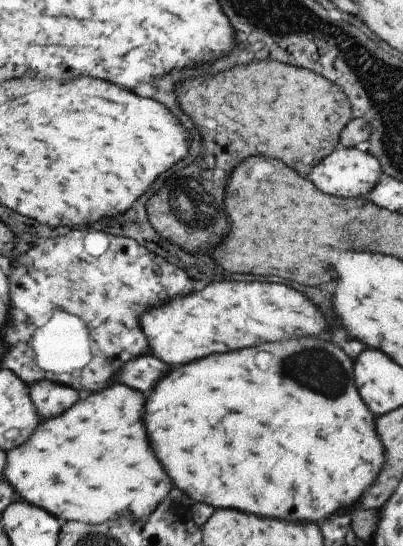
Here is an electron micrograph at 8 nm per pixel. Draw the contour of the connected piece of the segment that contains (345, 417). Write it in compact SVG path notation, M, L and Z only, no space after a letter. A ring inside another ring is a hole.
M291 338L280 342L260 343L258 346L242 348L224 352L224 354L210 354L200 360L192 360L188 364L176 366L166 372L152 388L144 402L144 430L152 448L152 454L172 480L172 484L188 492L188 498L194 503L204 502L214 508L236 508L254 516L274 516L286 520L304 520L304 522L318 522L334 512L334 508L342 508L336 504L352 504L359 502L360 496L368 490L368 486L376 480L378 472L384 464L384 448L374 434L373 414L362 404L356 394L352 382L352 360L334 344L322 342L318 338Z

